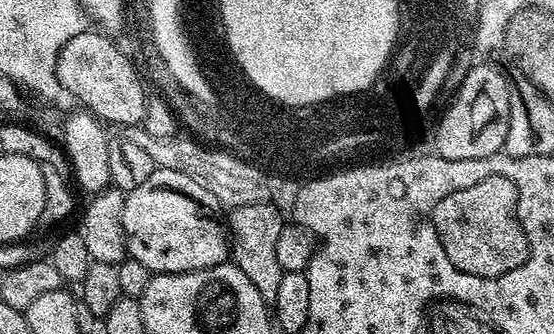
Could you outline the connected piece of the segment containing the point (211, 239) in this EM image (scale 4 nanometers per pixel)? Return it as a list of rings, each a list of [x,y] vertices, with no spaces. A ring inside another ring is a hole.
[[[156,167],[155,172],[149,174],[149,178],[145,178],[145,182],[141,182],[141,186],[137,186],[125,195],[125,238],[127,239],[127,251],[130,259],[141,262],[144,266],[149,266],[152,274],[160,272],[196,272],[224,263],[229,256],[229,232],[224,221],[223,224],[219,221],[219,212],[221,213],[221,206],[217,202],[217,198],[213,198],[213,194],[209,194],[209,190],[205,190],[205,186],[193,182],[193,178],[185,178],[185,174],[177,174],[177,170]]]

